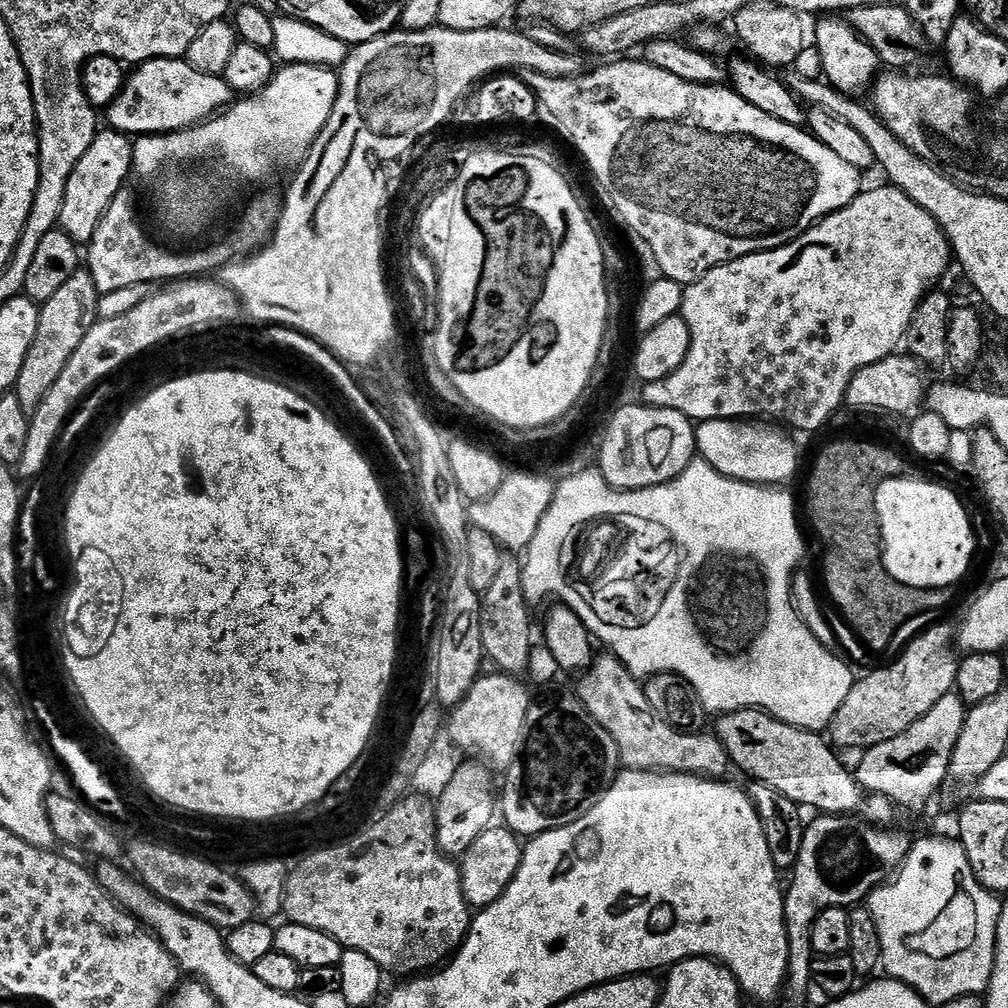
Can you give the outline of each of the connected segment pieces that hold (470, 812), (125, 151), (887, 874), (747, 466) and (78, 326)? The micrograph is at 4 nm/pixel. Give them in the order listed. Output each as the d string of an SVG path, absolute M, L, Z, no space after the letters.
M468 762L448 780L444 793L434 804L436 813L436 843L441 852L453 858L462 858L474 841L493 827L498 816L498 784L492 781L493 769L484 762Z
M108 126L97 131L94 142L90 142L90 150L78 158L70 178L66 182L66 198L62 202L59 231L67 234L75 244L87 246L92 243L94 234L106 214L110 204L118 193L125 191L128 175L133 175L132 163L133 137L127 132L117 132Z
M820 814L817 820L807 825L802 838L802 854L798 854L796 867L791 869L792 885L787 885L784 894L784 917L788 927L788 945L790 946L790 958L788 959L787 991L800 996L804 987L812 984L812 962L814 953L810 942L810 930L813 922L822 914L822 910L831 908L853 909L863 905L873 890L879 888L889 878L895 877L904 859L908 857L910 840L902 833L892 828L878 828L875 824L869 824L859 815L855 816L830 816Z
M706 420L696 428L696 446L699 455L724 476L745 480L747 484L784 486L800 464L796 444L787 434L783 427L772 422Z
M82 266L66 283L54 293L45 304L40 305L38 318L38 334L34 334L34 342L26 353L26 362L22 362L22 371L18 374L15 386L18 402L22 402L22 410L34 413L38 406L50 394L50 389L58 382L62 370L70 366L70 358L74 358L74 350L82 346L82 338L90 334L100 314L101 293L94 286L94 278Z

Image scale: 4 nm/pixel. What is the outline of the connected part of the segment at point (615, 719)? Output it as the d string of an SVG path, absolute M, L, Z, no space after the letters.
M615 654L597 655L579 677L578 699L614 738L621 765L633 772L687 772L705 778L727 777L730 761L720 739L711 731L679 732L667 724L650 706L641 681L628 670L628 665Z

